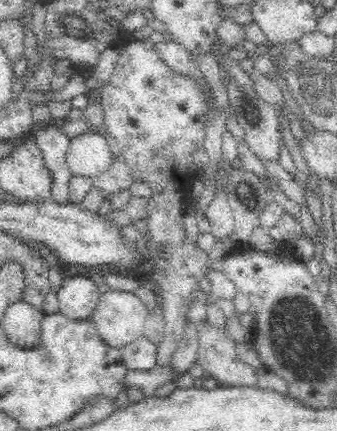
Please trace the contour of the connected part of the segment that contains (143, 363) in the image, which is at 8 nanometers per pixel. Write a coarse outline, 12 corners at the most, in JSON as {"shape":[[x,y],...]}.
{"shape":[[145,335],[122,346],[130,370],[159,365],[158,344]]}

